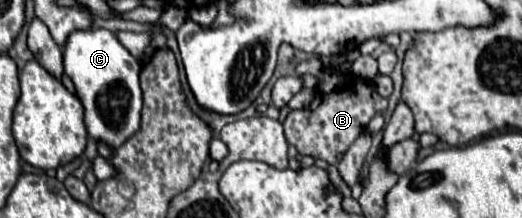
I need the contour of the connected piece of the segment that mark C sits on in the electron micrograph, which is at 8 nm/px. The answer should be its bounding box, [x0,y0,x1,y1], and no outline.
[64,28,142,148]

